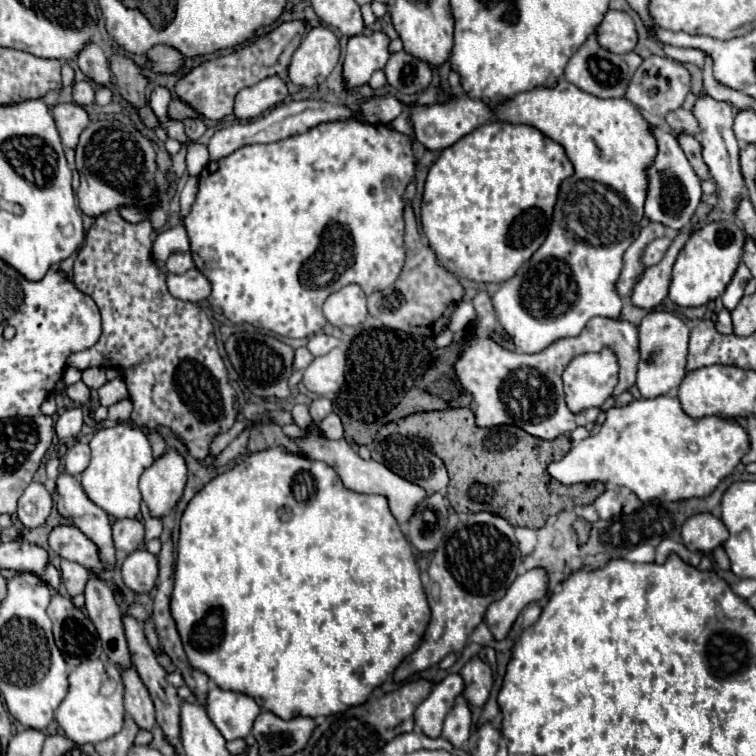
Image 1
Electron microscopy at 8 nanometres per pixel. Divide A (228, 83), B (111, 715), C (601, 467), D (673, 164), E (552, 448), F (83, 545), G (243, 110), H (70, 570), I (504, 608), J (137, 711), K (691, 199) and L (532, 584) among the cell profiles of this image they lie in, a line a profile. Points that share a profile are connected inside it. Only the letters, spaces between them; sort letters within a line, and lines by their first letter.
A
B
C
D K
E
F
G
H
I L
J

